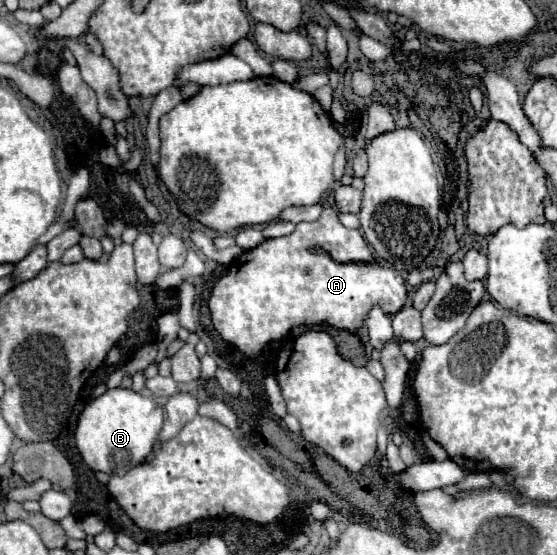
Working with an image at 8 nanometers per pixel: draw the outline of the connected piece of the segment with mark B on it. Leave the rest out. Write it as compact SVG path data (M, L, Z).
M114 388L92 400L80 414L74 436L76 448L94 472L124 476L130 468L140 464L150 454L162 424L164 410L152 398L128 388Z

